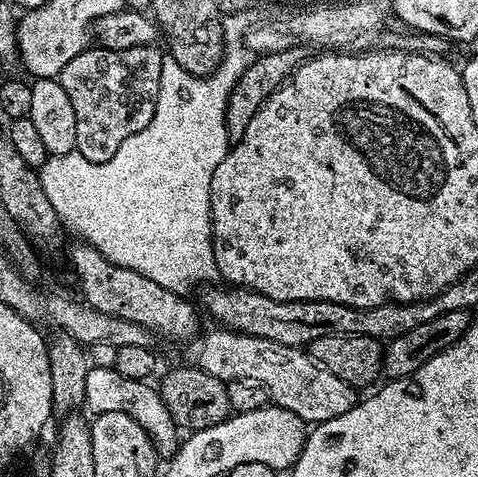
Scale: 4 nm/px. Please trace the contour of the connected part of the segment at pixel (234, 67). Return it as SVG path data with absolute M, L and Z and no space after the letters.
M248 47L233 48L229 60L221 60L207 76L196 76L177 60L166 58L163 74L159 74L159 98L151 122L147 122L139 134L131 134L109 161L88 161L76 150L62 156L50 156L39 169L39 175L43 190L51 206L55 206L55 214L59 214L62 225L99 250L99 254L106 256L112 264L135 270L143 274L143 278L151 278L151 282L159 282L159 286L172 292L189 294L196 284L205 286L216 281L213 219L209 209L211 178L215 166L223 162L231 147L225 125L227 98L250 59Z

